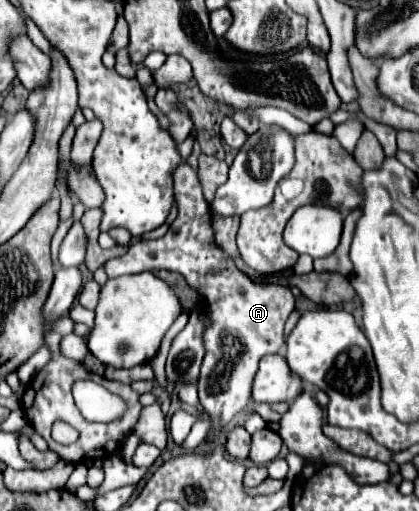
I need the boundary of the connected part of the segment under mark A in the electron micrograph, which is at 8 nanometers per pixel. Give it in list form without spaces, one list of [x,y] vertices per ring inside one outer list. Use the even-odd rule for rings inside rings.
[[[181,163],[173,179],[179,215],[171,223],[169,231],[161,239],[131,245],[123,257],[105,263],[105,273],[109,279],[115,279],[121,275],[167,269],[181,273],[187,283],[205,297],[205,311],[209,313],[211,325],[203,335],[207,353],[199,375],[199,403],[213,419],[209,435],[215,437],[223,425],[249,405],[251,383],[257,373],[259,359],[283,349],[283,327],[295,311],[295,297],[287,287],[253,285],[251,279],[233,265],[231,257],[215,245],[211,211],[203,197],[195,167]]]

